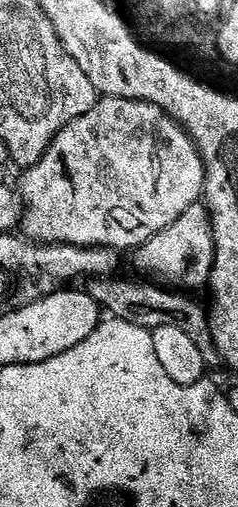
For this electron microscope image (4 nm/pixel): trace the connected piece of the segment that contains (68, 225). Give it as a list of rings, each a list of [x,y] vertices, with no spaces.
[[[102,97],[91,108],[91,112],[85,112],[71,124],[67,124],[55,136],[55,140],[47,148],[47,152],[39,160],[39,164],[28,167],[21,178],[21,190],[19,186],[19,201],[23,207],[19,230],[30,242],[40,242],[46,246],[102,246],[108,250],[118,252],[136,251],[151,236],[163,232],[167,224],[175,224],[187,208],[198,205],[202,201],[205,193],[205,165],[201,159],[201,153],[193,142],[192,136],[174,120],[163,108],[159,108],[150,102],[140,102],[139,100],[127,100],[126,98]]]

